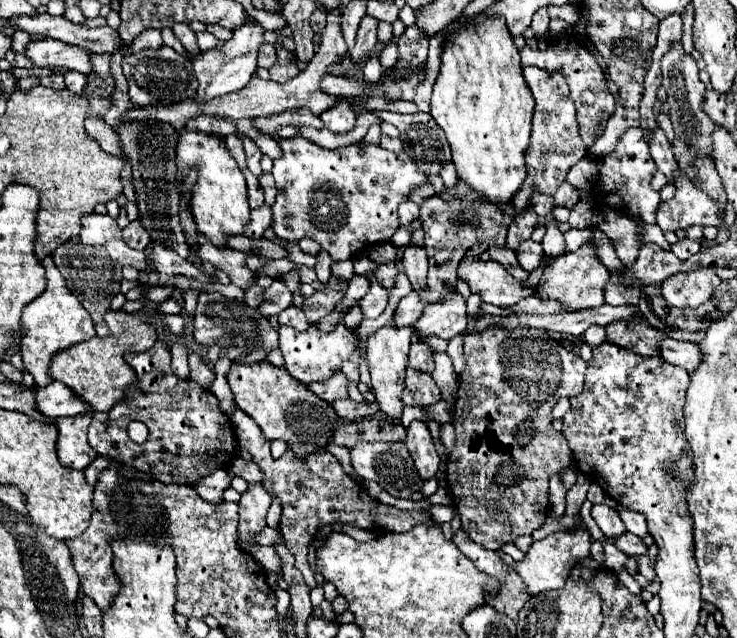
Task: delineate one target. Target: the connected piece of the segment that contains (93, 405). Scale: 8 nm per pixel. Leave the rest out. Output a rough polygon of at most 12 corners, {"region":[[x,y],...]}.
{"region":[[109,310],[109,336],[61,350],[51,380],[91,410],[123,400],[135,372],[123,354],[157,342],[139,316]]}

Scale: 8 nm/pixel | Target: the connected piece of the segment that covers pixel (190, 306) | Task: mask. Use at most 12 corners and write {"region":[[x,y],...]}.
{"region":[[183,290],[184,308],[188,314],[195,312],[197,290]]}

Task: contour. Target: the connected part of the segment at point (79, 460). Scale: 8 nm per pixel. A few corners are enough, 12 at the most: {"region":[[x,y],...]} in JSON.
{"region":[[91,414],[57,418],[61,466],[85,470],[89,446]]}

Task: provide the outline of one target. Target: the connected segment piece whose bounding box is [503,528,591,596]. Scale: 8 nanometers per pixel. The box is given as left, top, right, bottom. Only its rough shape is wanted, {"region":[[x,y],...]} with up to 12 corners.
{"region":[[581,528],[533,542],[523,562],[503,560],[531,596],[563,588],[589,556]]}

